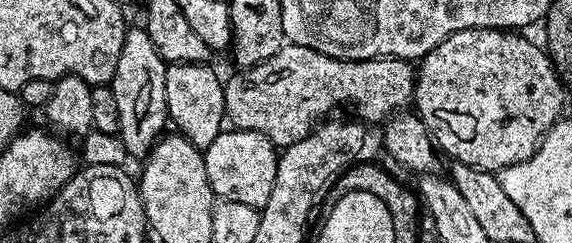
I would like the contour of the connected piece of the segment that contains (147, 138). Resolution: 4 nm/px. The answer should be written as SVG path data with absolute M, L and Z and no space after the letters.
M132 26L123 39L121 57L117 57L117 69L109 84L120 114L118 136L128 156L146 156L164 134L163 126L168 126L165 97L167 68L168 64L157 53L146 29Z

